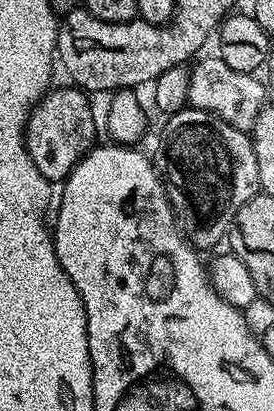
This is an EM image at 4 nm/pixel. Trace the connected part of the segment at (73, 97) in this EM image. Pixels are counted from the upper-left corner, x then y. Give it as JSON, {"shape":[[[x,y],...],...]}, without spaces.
{"shape":[[[76,85],[68,86],[54,86],[46,91],[29,114],[29,124],[25,126],[25,147],[31,153],[31,161],[35,161],[35,167],[50,181],[64,181],[71,169],[75,169],[79,160],[95,146],[97,123],[93,120],[90,96]]]}

